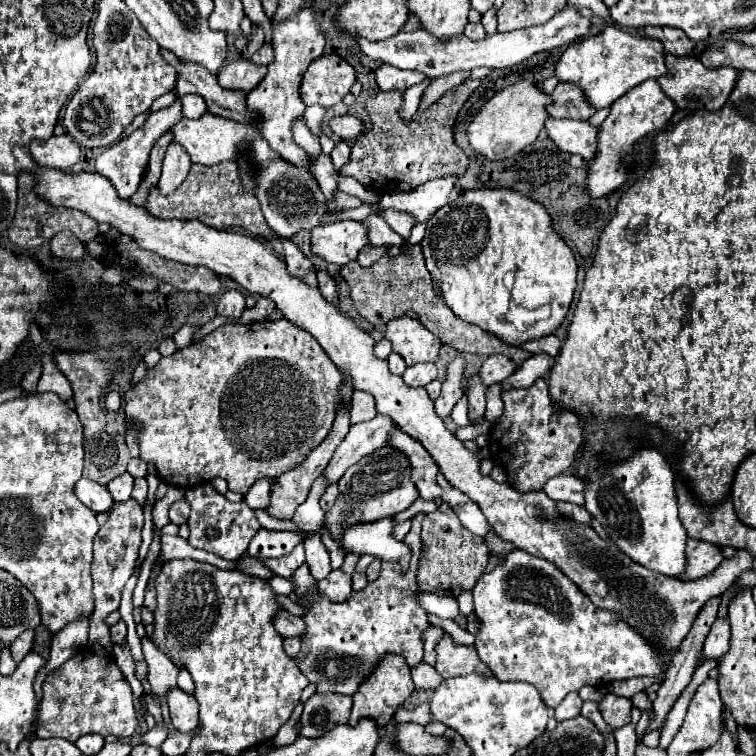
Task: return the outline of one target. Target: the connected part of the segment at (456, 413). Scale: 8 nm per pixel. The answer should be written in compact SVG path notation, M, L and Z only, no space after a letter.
M465 396L455 404L455 408L453 408L453 412L451 412L451 418L453 418L453 422L455 422L457 426L467 426L467 424L469 424L469 418L467 418L467 400L465 400Z

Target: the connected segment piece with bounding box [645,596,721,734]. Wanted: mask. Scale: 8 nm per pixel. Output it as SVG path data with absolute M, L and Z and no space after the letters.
M715 596L715 598L707 600L707 604L699 610L699 614L697 614L697 618L695 618L695 622L693 622L689 634L685 636L683 644L679 644L679 652L673 656L673 660L669 662L669 666L667 666L667 670L665 670L665 682L663 682L661 688L657 690L657 698L655 698L655 702L653 702L653 716L651 716L651 722L647 724L645 734L657 730L657 728L665 722L667 712L673 708L675 700L677 700L677 698L681 696L681 692L689 686L691 676L693 676L693 672L695 672L695 668L697 668L697 658L699 658L701 650L703 650L703 642L705 642L705 638L707 638L707 634L709 634L709 628L713 626L713 622L715 622L715 618L717 618L719 606L721 606L721 596Z

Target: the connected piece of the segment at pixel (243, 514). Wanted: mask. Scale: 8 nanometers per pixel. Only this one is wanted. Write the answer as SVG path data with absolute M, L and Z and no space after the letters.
M205 482L205 484L199 484L195 488L185 490L185 498L191 504L189 544L193 548L213 552L213 554L217 554L221 558L227 558L227 560L239 560L249 546L249 540L261 528L253 510L243 500L241 502L229 502L225 496L221 496L211 486L211 482Z

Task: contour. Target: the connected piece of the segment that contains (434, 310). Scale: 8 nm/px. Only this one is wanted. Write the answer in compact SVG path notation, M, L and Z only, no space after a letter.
M419 244L411 248L409 256L399 254L393 260L389 256L383 256L381 260L377 260L369 268L363 268L357 262L351 262L351 264L341 266L339 274L349 284L349 294L351 294L351 300L353 300L357 312L379 330L389 320L407 316L407 312L413 310L413 312L417 312L423 326L427 326L431 332L435 332L435 336L443 344L449 344L449 346L453 346L461 352L471 352L471 354L479 354L479 356L507 354L507 356L511 356L511 360L517 366L523 364L531 356L531 352L525 352L523 348L507 346L499 338L495 338L493 334L489 334L489 332L485 332L485 330L481 330L473 324L467 324L467 322L463 322L455 316L447 308L447 304L441 300L437 290L433 288L433 282L431 282L431 276L427 272L427 268L425 268L425 260L423 260Z

